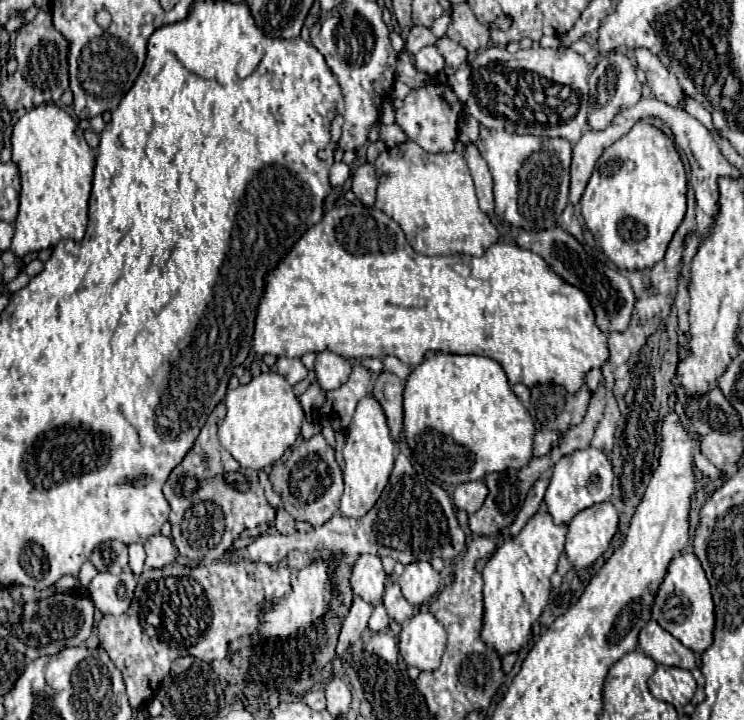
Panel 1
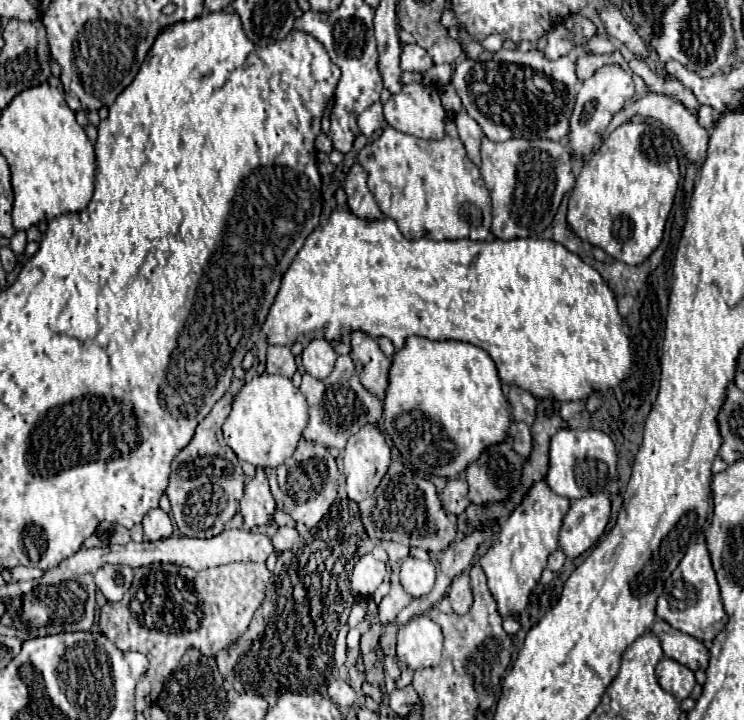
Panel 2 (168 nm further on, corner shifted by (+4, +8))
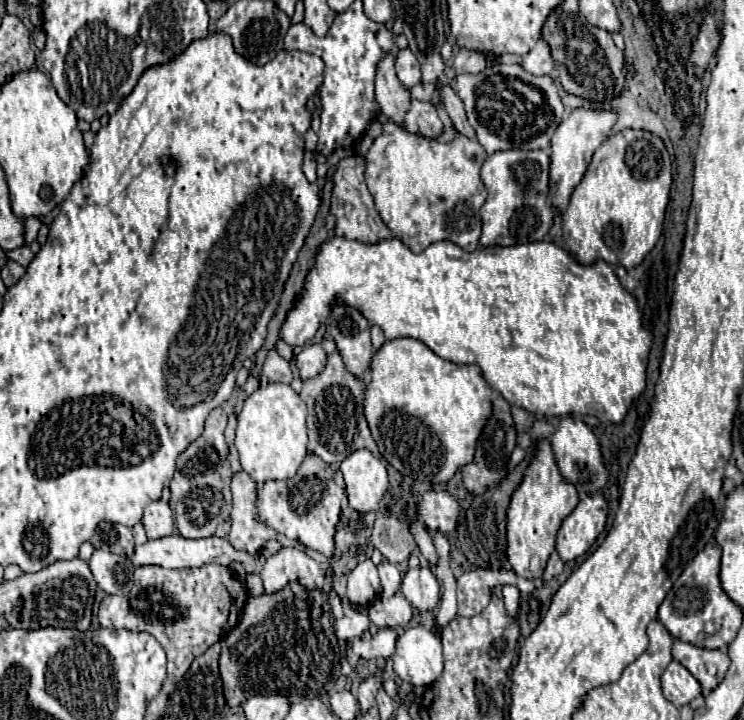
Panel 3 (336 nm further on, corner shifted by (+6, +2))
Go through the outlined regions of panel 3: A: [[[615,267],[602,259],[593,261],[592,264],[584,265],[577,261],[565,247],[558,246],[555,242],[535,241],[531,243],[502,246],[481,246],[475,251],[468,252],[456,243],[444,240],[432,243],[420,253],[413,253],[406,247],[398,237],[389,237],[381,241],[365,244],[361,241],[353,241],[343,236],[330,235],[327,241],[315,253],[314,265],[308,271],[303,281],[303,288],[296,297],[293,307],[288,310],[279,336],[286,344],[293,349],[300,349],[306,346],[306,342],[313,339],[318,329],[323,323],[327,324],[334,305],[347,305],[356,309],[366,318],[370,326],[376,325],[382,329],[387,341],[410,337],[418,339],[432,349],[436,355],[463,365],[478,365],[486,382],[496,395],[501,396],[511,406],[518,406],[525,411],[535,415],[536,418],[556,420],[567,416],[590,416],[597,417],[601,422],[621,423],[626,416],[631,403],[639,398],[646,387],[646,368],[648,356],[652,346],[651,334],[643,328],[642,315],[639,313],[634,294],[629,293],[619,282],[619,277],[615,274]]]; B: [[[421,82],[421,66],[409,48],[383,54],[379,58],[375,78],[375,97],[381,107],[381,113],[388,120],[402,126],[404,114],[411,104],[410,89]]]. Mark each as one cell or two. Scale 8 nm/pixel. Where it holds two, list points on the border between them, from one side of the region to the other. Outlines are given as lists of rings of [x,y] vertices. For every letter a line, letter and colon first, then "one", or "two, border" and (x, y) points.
A: one
B: two, border (396, 51), (394, 54), (395, 74), (409, 90)

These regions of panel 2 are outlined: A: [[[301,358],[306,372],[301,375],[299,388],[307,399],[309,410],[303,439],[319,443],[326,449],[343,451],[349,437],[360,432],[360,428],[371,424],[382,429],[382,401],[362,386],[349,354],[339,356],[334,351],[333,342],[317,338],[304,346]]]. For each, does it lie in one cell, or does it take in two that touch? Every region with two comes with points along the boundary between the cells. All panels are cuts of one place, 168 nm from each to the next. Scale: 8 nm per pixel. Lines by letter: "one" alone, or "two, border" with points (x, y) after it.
A: two, border (339, 356), (335, 360), (333, 369), (324, 378), (315, 378), (306, 372)

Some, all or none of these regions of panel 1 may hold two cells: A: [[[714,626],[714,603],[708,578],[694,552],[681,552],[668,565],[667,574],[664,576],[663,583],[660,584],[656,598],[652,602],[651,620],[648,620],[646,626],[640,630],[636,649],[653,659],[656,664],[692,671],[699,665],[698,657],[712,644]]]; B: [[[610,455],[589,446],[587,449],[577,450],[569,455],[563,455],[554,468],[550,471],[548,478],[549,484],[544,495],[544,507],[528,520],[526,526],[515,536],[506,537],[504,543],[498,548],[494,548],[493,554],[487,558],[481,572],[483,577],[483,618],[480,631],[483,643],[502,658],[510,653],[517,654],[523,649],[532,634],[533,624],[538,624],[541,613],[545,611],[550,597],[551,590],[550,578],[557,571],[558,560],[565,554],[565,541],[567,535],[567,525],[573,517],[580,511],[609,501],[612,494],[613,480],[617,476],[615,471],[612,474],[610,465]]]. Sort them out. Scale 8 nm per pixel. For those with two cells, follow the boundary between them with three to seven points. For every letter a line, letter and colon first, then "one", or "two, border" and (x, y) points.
A: two, border (651, 620), (655, 620), (698, 656)
B: two, border (544, 507), (555, 524), (564, 524), (566, 526)

